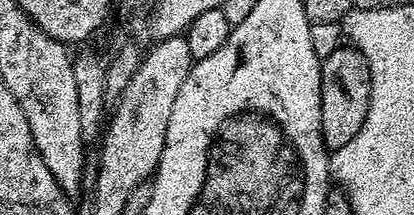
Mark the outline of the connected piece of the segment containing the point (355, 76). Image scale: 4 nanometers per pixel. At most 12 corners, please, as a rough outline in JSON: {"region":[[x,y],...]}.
{"region":[[342,45],[321,60],[321,136],[343,149],[367,121],[371,69]]}

